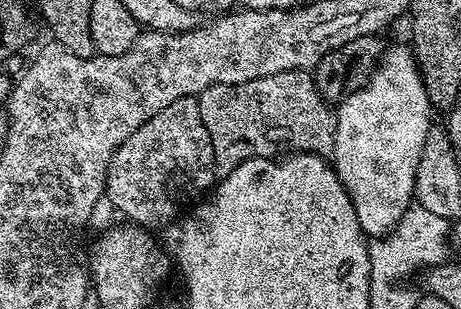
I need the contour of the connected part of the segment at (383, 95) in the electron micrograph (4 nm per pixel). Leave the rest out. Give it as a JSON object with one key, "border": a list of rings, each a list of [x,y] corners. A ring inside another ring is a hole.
{"border":[[[406,43],[395,44],[392,48],[391,45],[384,47],[379,63],[367,79],[367,84],[339,101],[337,134],[333,138],[333,150],[329,160],[353,202],[353,210],[357,210],[357,222],[361,222],[364,236],[389,236],[415,200],[417,166],[421,162],[425,138],[433,127],[431,112],[433,113],[433,105],[423,85],[415,53]]]}

